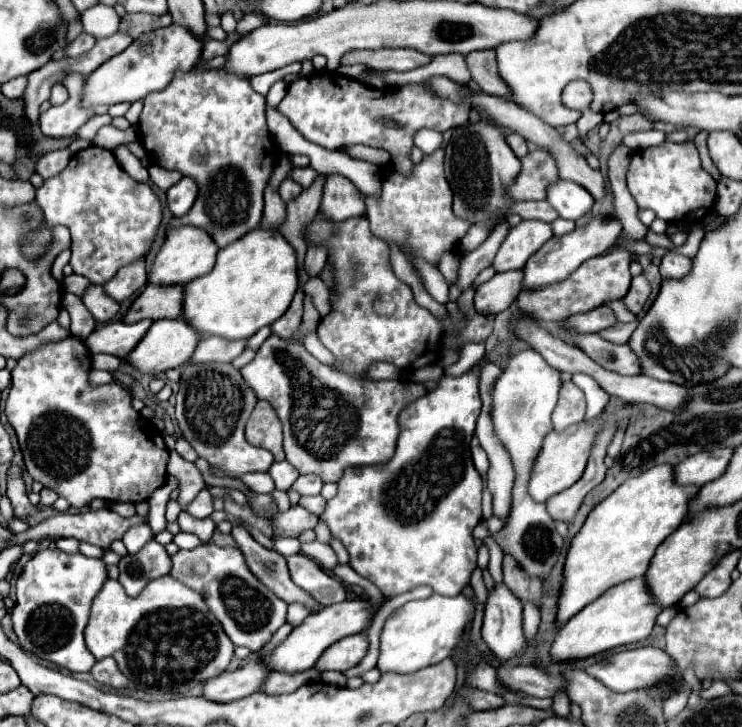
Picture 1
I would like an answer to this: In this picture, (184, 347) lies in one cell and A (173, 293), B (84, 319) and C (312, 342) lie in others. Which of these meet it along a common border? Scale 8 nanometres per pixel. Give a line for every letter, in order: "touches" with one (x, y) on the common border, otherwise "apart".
A: touches (166, 318)
B: apart
C: apart

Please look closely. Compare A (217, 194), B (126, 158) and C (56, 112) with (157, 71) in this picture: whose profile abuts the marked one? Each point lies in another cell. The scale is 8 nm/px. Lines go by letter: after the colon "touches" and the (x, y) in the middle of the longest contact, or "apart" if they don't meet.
A: touches (170, 80)
B: apart
C: touches (81, 94)

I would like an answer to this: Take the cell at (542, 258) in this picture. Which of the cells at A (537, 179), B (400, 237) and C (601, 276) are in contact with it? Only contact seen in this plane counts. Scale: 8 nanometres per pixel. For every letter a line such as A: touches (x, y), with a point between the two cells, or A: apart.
A: apart
B: apart
C: touches (571, 273)

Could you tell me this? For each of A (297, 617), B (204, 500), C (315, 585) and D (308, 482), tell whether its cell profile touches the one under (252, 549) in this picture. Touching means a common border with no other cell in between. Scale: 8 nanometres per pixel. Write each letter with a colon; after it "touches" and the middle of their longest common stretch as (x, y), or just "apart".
A: touches (302, 603)
B: apart
C: touches (298, 585)
D: apart

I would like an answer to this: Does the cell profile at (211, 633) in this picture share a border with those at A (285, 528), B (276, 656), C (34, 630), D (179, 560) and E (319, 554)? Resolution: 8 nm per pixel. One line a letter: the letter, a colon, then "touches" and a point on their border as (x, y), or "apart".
A: apart
B: apart
C: touches (87, 623)
D: touches (206, 605)
E: apart

